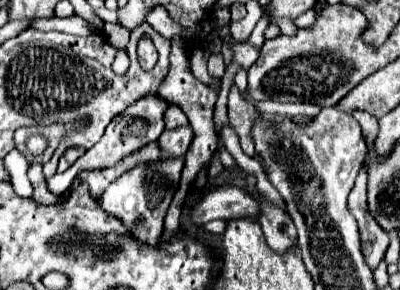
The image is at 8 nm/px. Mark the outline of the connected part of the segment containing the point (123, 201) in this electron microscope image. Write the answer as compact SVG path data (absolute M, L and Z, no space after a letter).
M169 158L163 162L155 162L149 166L137 166L131 172L119 176L103 194L101 208L107 210L113 218L119 218L127 232L141 244L157 246L163 236L163 220L167 216L167 208L171 198L179 186L181 170L185 158Z

